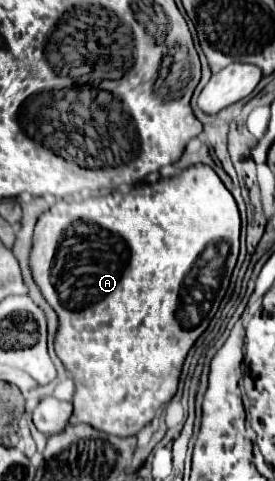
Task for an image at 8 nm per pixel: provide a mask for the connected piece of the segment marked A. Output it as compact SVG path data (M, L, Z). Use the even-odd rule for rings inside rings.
M194 164L172 178L160 178L156 182L132 188L128 194L112 192L106 196L92 196L80 202L60 200L50 210L38 216L30 266L34 272L34 280L40 286L44 298L56 310L60 318L60 330L56 336L54 348L56 348L58 358L62 360L62 364L74 376L74 382L76 382L76 394L72 400L74 414L70 418L70 424L84 422L106 434L136 436L156 416L158 408L162 408L176 394L186 354L192 348L192 344L198 340L198 336L208 328L210 320L216 314L220 300L224 298L228 290L230 276L238 260L238 252L240 252L240 212L238 212L236 200L228 192L228 188L222 184L218 174L206 164ZM206 248L208 248L208 264L206 262L200 264L198 258Z

